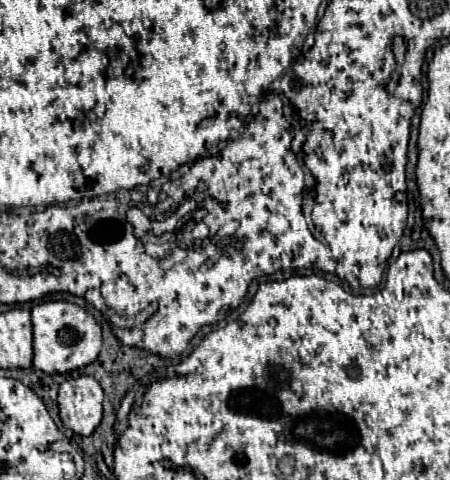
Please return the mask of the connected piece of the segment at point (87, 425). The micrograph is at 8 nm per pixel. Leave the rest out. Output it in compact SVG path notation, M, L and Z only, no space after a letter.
M93 376L67 378L59 386L59 416L65 428L89 436L103 416L103 390Z

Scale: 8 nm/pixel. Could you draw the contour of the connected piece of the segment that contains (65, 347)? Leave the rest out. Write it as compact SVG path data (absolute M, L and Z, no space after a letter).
M51 300L33 306L33 366L45 374L65 374L91 364L101 352L101 326L83 306Z

